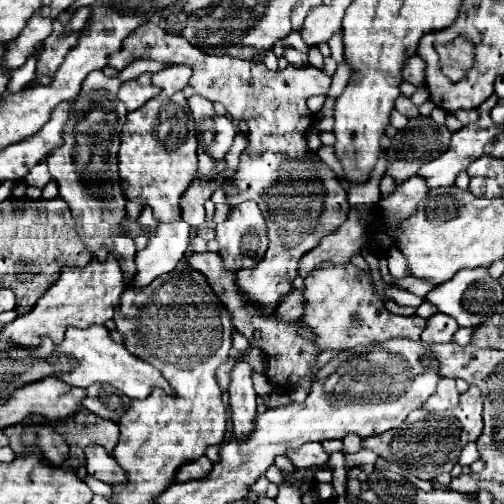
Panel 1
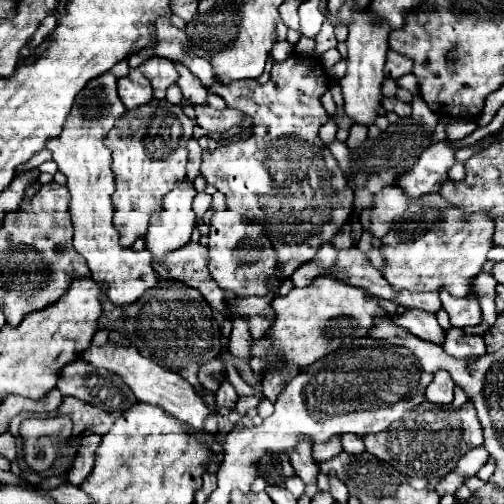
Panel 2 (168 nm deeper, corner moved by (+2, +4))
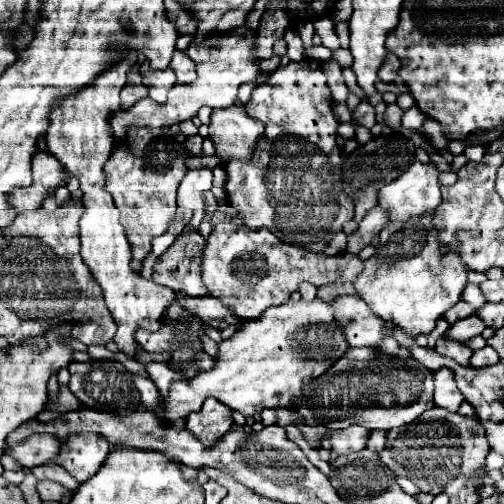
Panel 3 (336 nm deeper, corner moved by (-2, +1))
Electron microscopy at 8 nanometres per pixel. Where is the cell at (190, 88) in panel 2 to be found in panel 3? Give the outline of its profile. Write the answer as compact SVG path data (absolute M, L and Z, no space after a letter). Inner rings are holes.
M176 50L176 54L172 56L172 62L170 62L170 68L174 70L174 74L178 74L178 80L180 82L192 82L196 80L196 70L194 70L194 62L192 58L182 52L182 50Z

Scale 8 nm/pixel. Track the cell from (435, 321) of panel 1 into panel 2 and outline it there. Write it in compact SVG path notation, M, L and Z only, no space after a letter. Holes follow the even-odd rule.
M450 329L446 333L444 341L444 351L456 359L470 359L470 357L480 357L486 353L484 339L480 335L468 337L462 333L462 329Z

